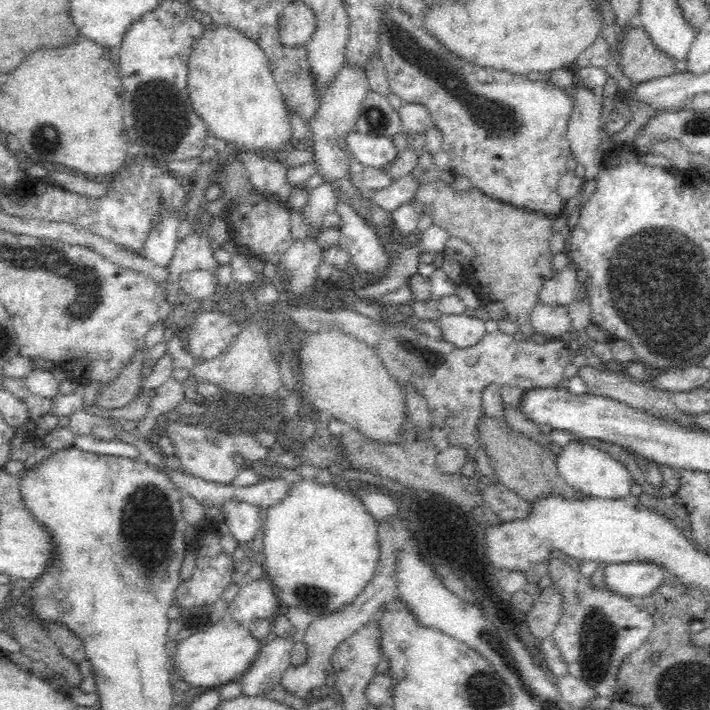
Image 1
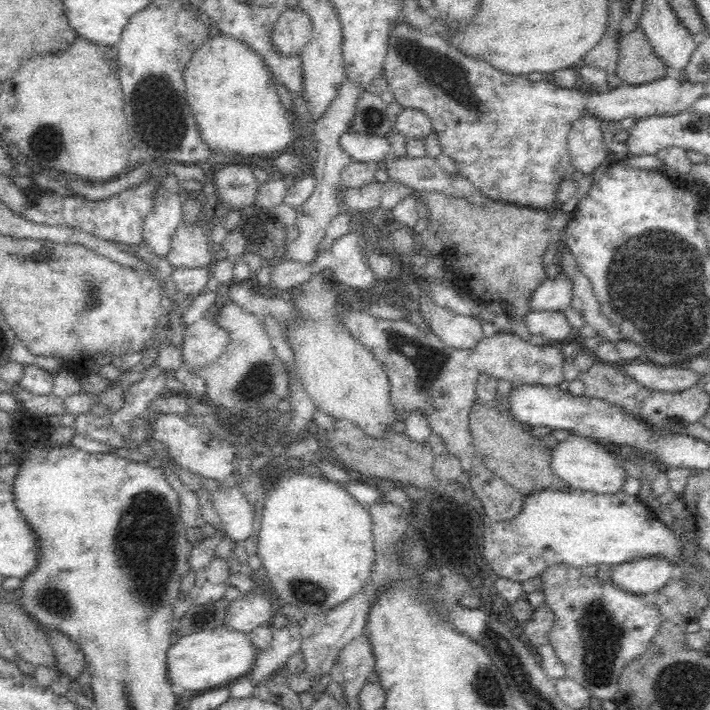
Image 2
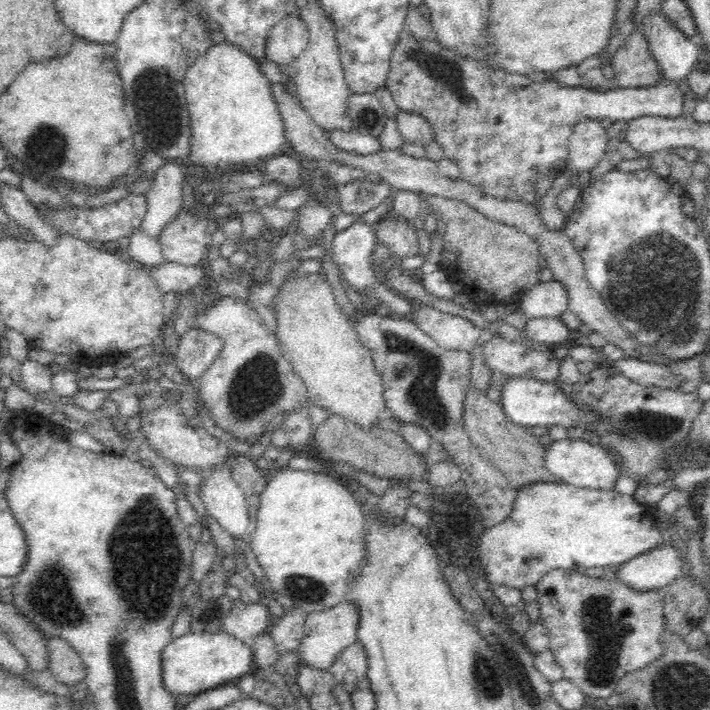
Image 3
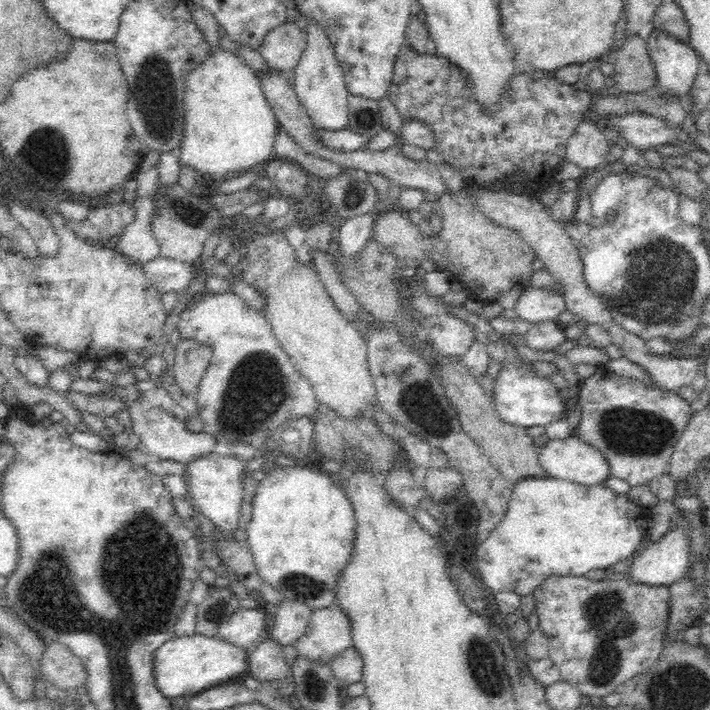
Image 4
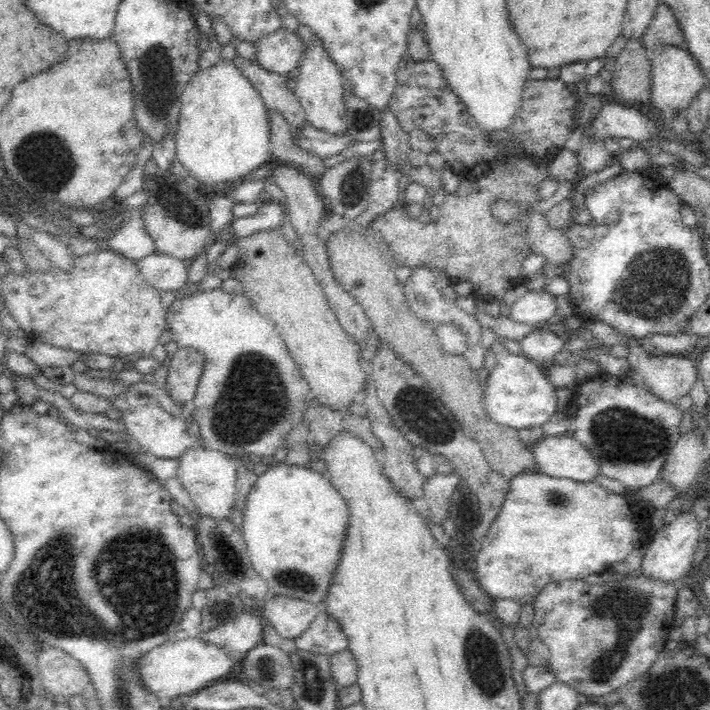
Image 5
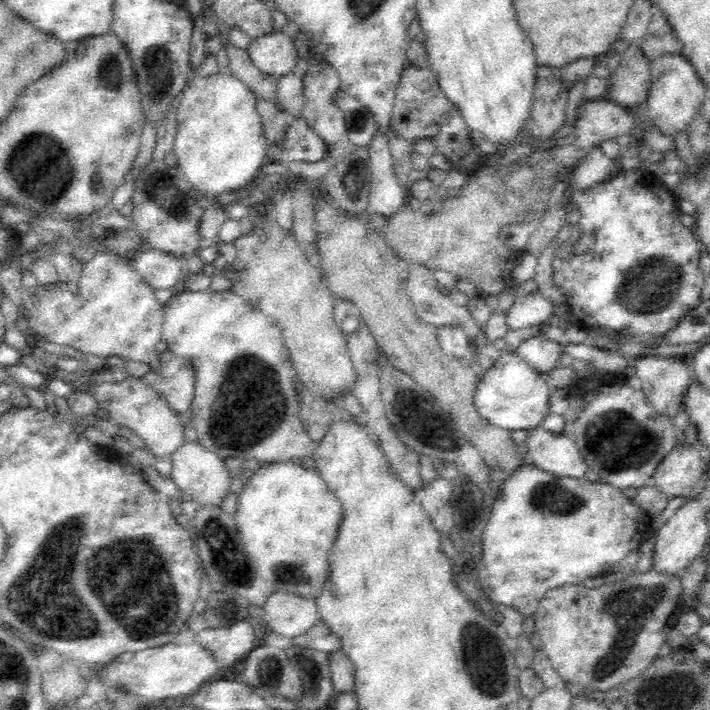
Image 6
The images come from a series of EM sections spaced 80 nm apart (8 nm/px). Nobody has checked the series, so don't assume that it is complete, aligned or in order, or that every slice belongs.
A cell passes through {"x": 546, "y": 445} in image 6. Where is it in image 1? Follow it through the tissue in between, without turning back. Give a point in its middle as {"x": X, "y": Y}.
{"x": 594, "y": 472}

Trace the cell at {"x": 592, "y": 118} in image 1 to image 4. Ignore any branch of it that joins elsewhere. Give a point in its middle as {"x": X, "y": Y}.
{"x": 588, "y": 150}

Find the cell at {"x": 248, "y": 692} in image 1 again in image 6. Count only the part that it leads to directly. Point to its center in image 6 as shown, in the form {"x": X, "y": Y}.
{"x": 289, "y": 615}

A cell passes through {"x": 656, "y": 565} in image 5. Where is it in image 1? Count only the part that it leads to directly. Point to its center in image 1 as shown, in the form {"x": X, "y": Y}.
{"x": 632, "y": 581}

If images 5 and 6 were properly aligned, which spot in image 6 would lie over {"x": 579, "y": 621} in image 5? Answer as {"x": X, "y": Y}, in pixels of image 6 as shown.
{"x": 579, "y": 621}

